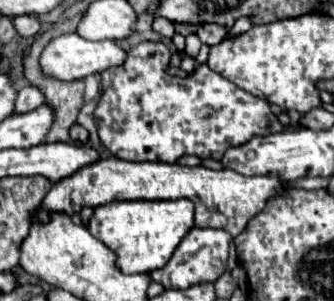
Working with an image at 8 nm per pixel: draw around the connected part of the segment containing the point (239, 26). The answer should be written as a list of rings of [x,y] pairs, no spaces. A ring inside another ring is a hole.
[[[242,17],[235,22],[224,39],[227,39],[229,37],[237,37],[237,35],[241,35],[241,33],[248,31],[251,27],[252,24],[250,19],[248,17]]]

